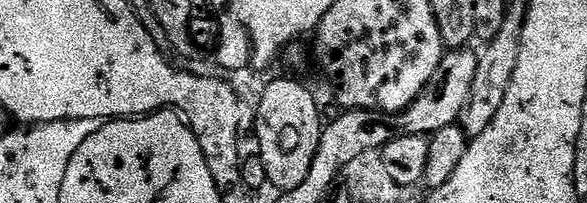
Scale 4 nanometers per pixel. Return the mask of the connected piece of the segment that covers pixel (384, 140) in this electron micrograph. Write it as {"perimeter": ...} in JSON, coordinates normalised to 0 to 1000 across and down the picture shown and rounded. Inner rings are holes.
{"perimeter":[[[775,246],[768,261],[763,251],[751,296],[748,345],[751,424],[744,424],[741,404],[726,414],[690,537],[676,557],[615,537],[596,537],[579,557],[581,571],[560,606],[543,670],[543,759],[537,768],[538,803],[564,813],[576,793],[584,798],[593,778],[635,749],[632,739],[654,734],[664,690],[676,685],[681,665],[731,670],[748,635],[773,616],[787,576],[801,498],[818,335],[814,261],[811,276],[799,246]]]}

